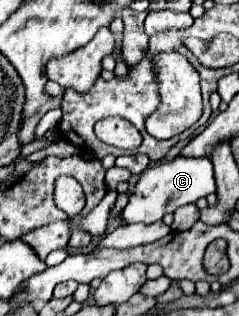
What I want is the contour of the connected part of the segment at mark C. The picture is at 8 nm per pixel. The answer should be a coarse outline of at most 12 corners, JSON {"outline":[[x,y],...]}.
{"outline":[[210,157],[148,167],[122,211],[154,223],[216,193]]}

